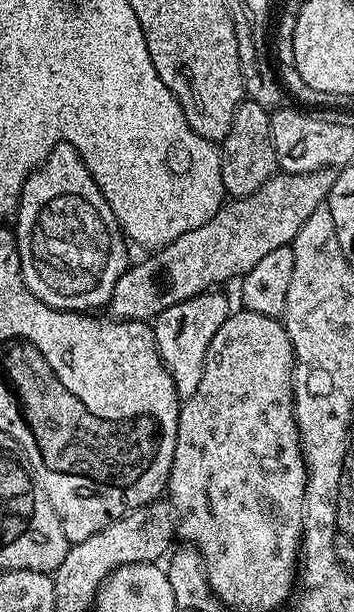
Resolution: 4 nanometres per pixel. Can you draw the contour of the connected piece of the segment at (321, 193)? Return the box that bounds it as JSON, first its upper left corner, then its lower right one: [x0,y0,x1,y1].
[106,167,337,321]

